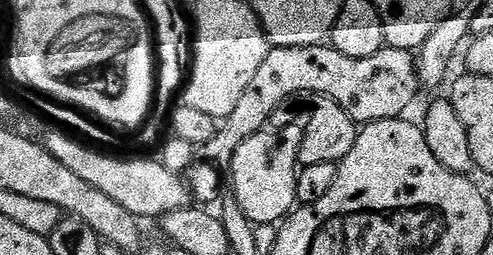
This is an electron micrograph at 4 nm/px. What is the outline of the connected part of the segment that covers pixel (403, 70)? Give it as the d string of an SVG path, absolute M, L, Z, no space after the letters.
M327 43L314 46L269 47L266 62L262 62L262 66L258 66L258 74L254 74L250 86L246 86L246 94L242 94L238 106L234 106L234 114L230 114L227 121L217 127L213 138L197 151L194 162L186 173L188 191L192 193L193 201L200 206L212 206L216 196L217 200L223 197L226 192L226 181L232 170L234 154L238 154L238 146L242 146L242 142L246 142L246 138L265 131L269 127L274 110L278 110L278 106L282 106L297 96L330 98L334 102L338 102L338 106L342 106L342 110L346 110L346 114L350 114L350 118L355 120L357 125L363 126L383 120L401 119L407 113L404 111L415 102L416 95L420 91L422 91L422 85L417 61L414 59L413 53L406 50L386 46L382 50L378 50L378 54L370 54L370 58L346 58L346 54L342 54L337 48L331 47Z

